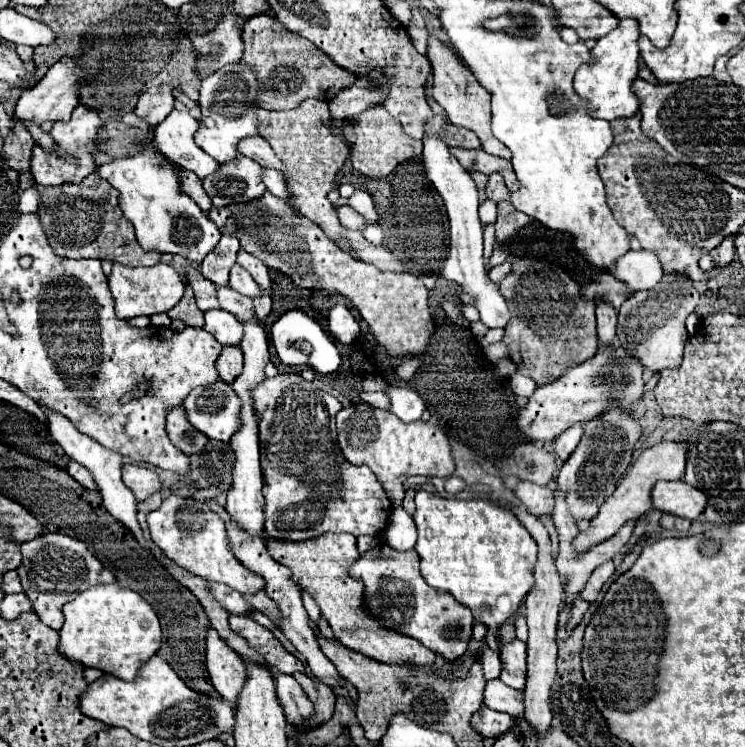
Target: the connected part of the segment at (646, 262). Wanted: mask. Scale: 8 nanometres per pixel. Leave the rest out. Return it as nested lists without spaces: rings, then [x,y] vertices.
[[[628,250],[616,260],[612,274],[618,280],[624,280],[632,292],[638,292],[656,286],[664,270],[654,250]]]

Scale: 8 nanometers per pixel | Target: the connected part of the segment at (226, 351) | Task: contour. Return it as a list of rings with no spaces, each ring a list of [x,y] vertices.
[[[222,346],[220,358],[216,360],[220,380],[232,384],[234,378],[242,372],[242,362],[244,362],[244,356],[240,346]]]

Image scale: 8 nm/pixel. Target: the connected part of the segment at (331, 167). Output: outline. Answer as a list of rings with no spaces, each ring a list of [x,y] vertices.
[[[308,98],[300,106],[286,112],[270,112],[260,110],[260,134],[268,140],[276,156],[284,162],[288,170],[288,190],[296,194],[296,202],[300,202],[300,214],[316,222],[330,240],[334,240],[342,250],[350,256],[358,258],[358,254],[350,248],[344,226],[338,220],[338,214],[326,194],[334,188],[336,172],[342,168],[344,160],[350,154],[350,148],[344,140],[332,134],[330,130],[330,110],[326,100]]]

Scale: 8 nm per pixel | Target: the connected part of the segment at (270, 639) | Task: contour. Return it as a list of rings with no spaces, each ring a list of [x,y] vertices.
[[[230,616],[230,628],[234,632],[238,632],[242,638],[246,638],[246,642],[266,658],[268,666],[274,672],[282,672],[282,674],[292,674],[292,672],[304,672],[304,664],[292,656],[278,638],[274,638],[274,634],[260,626],[258,622],[254,622],[252,618],[240,618],[240,616]]]

